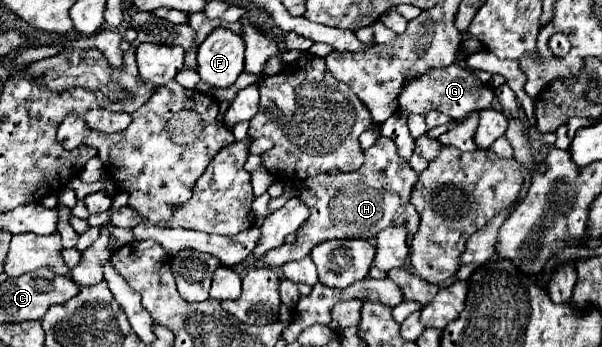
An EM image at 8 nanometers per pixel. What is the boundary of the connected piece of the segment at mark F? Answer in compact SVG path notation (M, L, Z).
M213 30L197 52L197 72L215 88L229 88L243 72L245 42L231 30Z

